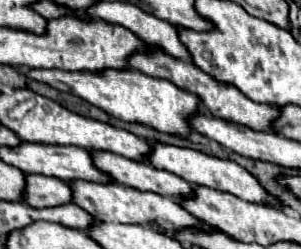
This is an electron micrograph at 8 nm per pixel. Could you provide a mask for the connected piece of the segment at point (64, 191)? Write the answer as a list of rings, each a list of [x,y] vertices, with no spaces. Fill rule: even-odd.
[[[27,175],[25,203],[31,207],[59,207],[73,201],[69,183],[45,175]]]

